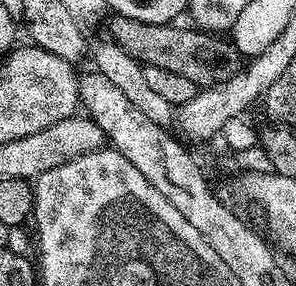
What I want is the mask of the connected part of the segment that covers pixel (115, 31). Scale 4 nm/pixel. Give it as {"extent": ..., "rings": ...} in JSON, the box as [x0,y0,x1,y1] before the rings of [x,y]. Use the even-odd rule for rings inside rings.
{"extent":[109,16,227,88],"rings":[[[121,16],[111,17],[109,37],[128,56],[132,56],[143,66],[155,66],[165,68],[168,72],[177,72],[180,76],[192,80],[200,88],[213,86],[214,83],[223,81],[227,77],[226,62],[222,59],[222,53],[226,46],[217,42],[215,35],[210,32],[201,32],[189,25],[178,26],[179,24],[148,24],[140,20],[123,18]]]}

